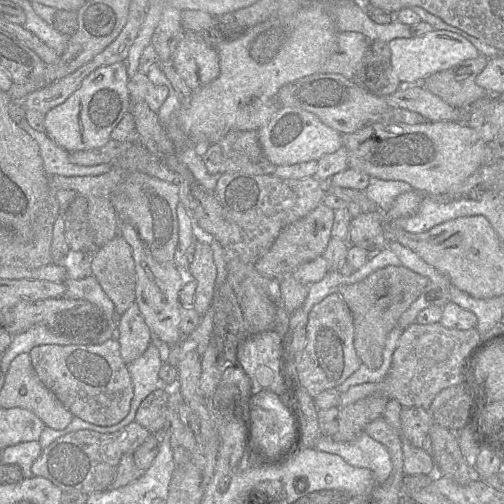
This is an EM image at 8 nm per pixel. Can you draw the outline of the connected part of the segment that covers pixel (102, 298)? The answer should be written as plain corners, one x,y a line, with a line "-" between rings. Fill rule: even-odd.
93,275
82,279
67,278
63,284
66,288
63,298
87,300
118,321
119,316
115,313
114,303

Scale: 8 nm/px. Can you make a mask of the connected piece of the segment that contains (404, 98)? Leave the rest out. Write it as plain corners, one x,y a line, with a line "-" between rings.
404,85
384,97
389,107
407,109
421,114
427,121
459,122
460,110
420,85

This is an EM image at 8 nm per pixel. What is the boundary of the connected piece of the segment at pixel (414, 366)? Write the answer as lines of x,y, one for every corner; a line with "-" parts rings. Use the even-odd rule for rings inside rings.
415,322
402,331
385,378
377,383
352,386
348,391
341,393
338,408
370,395
380,394
397,400
403,408
429,409
440,391
460,384
462,361
480,340
477,328
458,330
446,328
440,322
426,325

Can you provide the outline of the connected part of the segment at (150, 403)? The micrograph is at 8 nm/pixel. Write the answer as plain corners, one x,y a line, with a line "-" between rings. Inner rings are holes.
164,388
150,393
137,409
135,422
144,427
151,434
159,434
163,430
168,394

